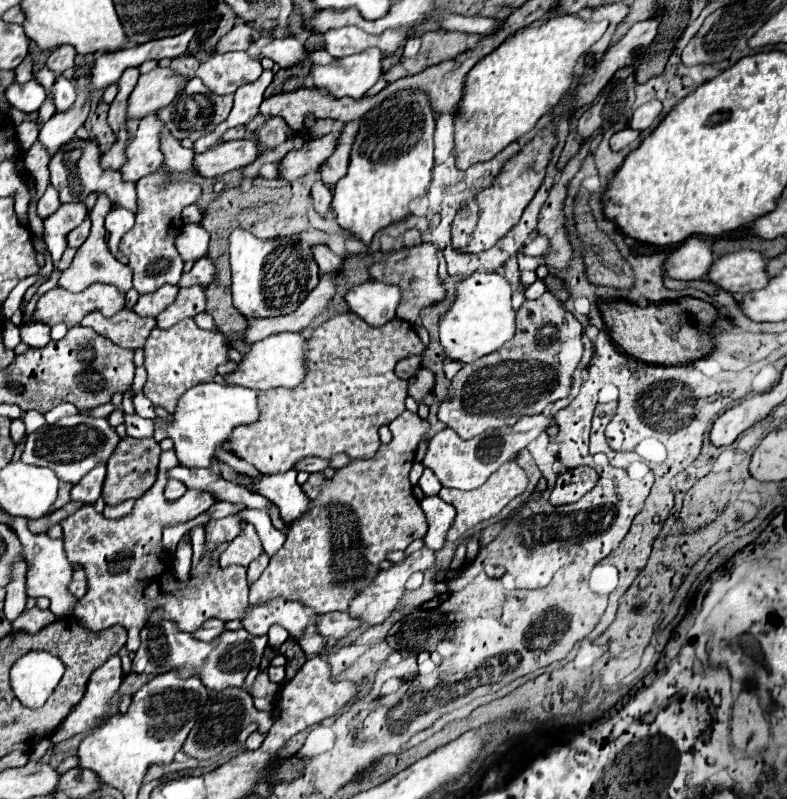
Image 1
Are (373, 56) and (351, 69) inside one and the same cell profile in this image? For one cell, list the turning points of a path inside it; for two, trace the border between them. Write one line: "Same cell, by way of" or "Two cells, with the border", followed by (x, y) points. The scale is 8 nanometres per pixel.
Same cell, by way of (363, 64)

